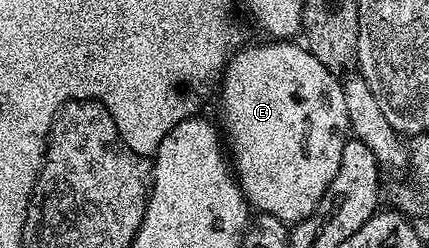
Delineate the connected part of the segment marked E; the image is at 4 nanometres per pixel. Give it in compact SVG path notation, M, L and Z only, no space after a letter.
M295 41L263 42L267 43L255 43L252 47L247 47L244 51L237 52L236 55L234 52L233 57L227 60L227 66L221 76L221 86L217 91L217 99L219 95L219 111L223 114L221 131L225 136L226 146L229 148L229 159L233 164L235 177L239 181L239 190L243 192L248 204L256 212L272 215L280 219L282 223L294 225L305 217L309 217L313 213L313 209L317 209L325 189L329 189L333 177L337 177L343 150L349 138L349 113L346 112L345 93L343 92L340 76L334 71L325 69L325 65L321 65L321 61L317 61L317 57L313 57L313 53L308 51L306 46L299 44L298 47Z

